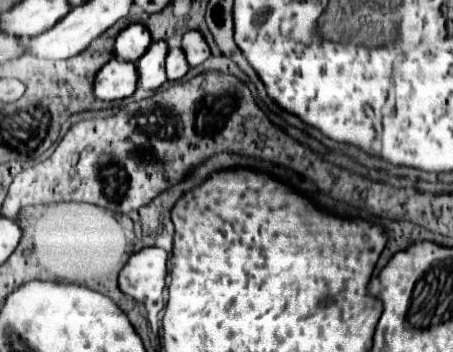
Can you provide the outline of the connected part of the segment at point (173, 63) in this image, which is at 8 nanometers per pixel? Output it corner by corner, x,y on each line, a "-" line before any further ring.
181,46
169,48
169,54
167,54
167,78
169,80
181,80
187,72
189,72
189,66
187,66
187,58
183,54
183,48

